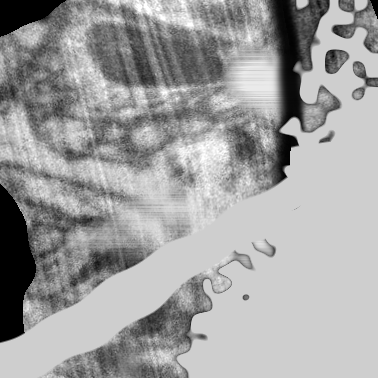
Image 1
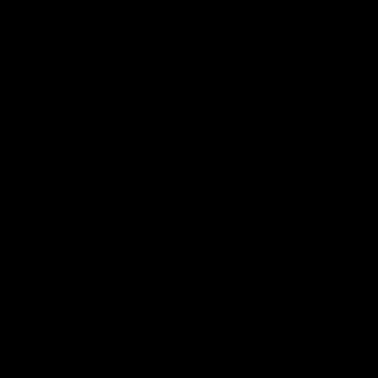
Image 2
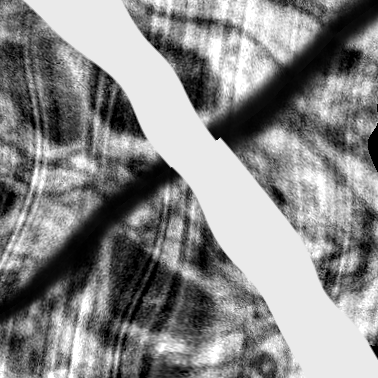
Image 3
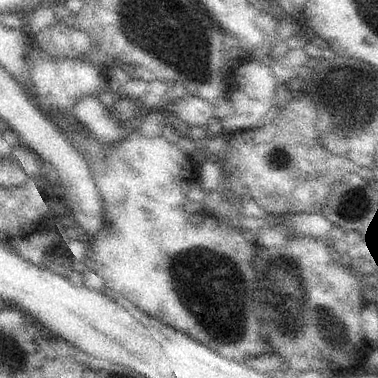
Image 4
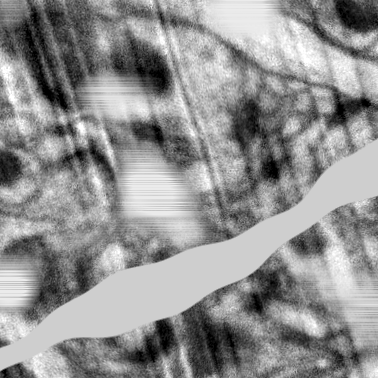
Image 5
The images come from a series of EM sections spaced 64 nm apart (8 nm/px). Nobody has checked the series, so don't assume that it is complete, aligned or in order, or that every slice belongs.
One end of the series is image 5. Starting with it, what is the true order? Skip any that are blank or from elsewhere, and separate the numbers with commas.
5, 3, 4, 1

